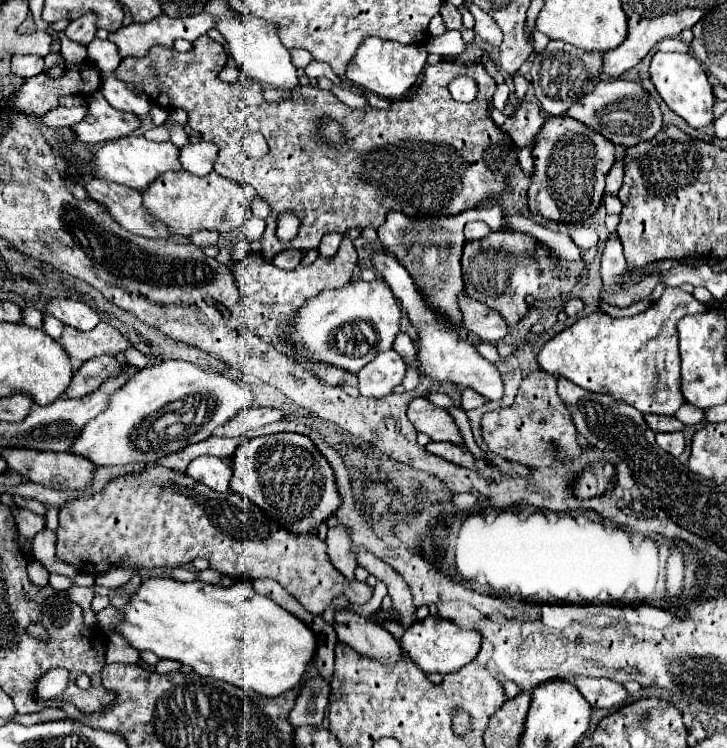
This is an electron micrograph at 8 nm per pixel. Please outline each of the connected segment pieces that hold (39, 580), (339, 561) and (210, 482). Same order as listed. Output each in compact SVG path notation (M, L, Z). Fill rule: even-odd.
M37 561L29 563L27 565L27 572L35 585L41 587L49 585L49 572L41 563Z
M335 525L335 527L329 527L329 533L327 533L327 553L329 553L329 559L331 563L335 565L335 569L339 569L349 581L355 579L353 573L355 573L355 567L357 567L357 561L355 561L355 551L351 547L351 537L349 537L349 529L345 525Z
M203 455L197 457L189 463L187 475L191 475L195 481L205 483L207 487L215 491L227 491L229 489L229 479L231 479L231 465L225 459Z

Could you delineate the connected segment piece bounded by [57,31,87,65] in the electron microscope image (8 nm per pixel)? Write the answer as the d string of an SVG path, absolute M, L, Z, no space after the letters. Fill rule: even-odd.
M57 31L57 35L59 35L59 41L61 41L61 57L65 59L67 65L81 63L81 61L87 59L85 47L79 47L79 43L71 43L69 39L65 39L67 35L63 35L63 31Z

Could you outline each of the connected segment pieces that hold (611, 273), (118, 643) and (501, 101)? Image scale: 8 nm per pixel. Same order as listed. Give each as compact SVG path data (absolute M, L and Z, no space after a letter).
M611 233L605 241L605 249L601 255L601 279L605 289L615 289L621 285L621 275L629 273L623 257L623 245L617 233Z
M117 635L111 637L111 641L107 643L107 655L105 655L107 663L125 663L125 665L133 665L139 663L139 653L133 647L127 647Z
M505 83L497 85L497 91L495 91L495 95L493 95L493 105L495 105L495 109L503 111L507 97L509 97L509 89L507 89L507 85L505 85Z

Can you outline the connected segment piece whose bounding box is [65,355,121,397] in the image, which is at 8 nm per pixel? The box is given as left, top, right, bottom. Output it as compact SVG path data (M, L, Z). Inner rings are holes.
M101 355L101 357L93 357L89 361L85 361L71 379L71 385L67 387L65 395L67 397L83 397L91 391L95 391L95 387L99 387L109 375L115 375L115 371L119 371L121 361L117 361L117 357L111 355Z

